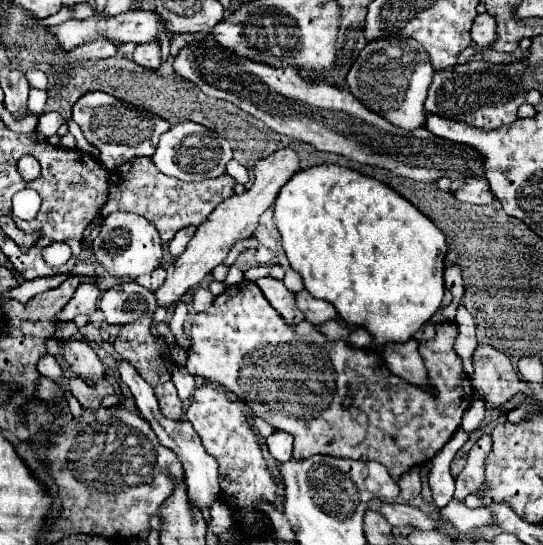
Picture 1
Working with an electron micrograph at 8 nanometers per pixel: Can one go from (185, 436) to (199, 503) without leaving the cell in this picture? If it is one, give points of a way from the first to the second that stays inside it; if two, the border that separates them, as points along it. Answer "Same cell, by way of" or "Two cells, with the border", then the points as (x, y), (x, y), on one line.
Same cell, by way of (201, 470)

